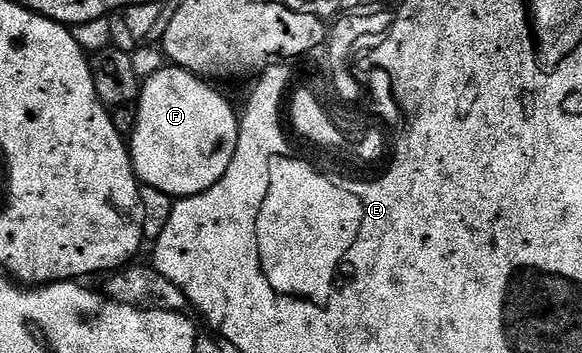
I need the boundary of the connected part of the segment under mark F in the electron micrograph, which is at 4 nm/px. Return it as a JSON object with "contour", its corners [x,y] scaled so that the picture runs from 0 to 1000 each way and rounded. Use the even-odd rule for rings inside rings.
{"contour":[[[296,181],[287,193],[273,198],[265,215],[246,224],[241,246],[241,272],[232,292],[234,303],[234,360],[223,382],[223,433],[227,442],[227,470],[234,479],[234,501],[249,530],[254,527],[261,538],[270,538],[275,550],[290,550],[290,564],[308,567],[325,561],[335,550],[345,550],[361,535],[368,521],[375,521],[375,510],[381,510],[381,499],[388,499],[388,476],[395,476],[395,453],[402,453],[402,431],[409,419],[409,385],[412,382],[412,337],[409,312],[397,300],[375,258],[369,241],[359,238],[352,224],[328,210],[325,198],[313,198],[308,187]]]}

